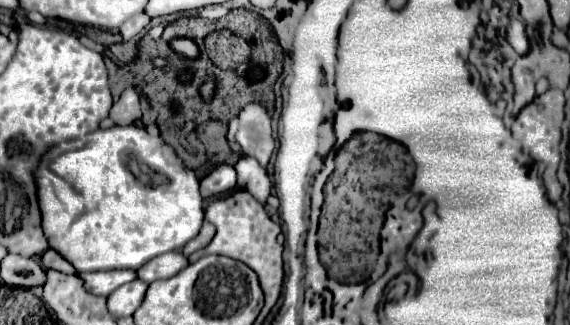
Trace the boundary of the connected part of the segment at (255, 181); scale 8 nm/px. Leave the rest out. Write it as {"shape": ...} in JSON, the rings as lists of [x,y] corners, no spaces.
{"shape":[[[240,156],[240,160],[236,162],[234,168],[238,172],[238,188],[250,192],[264,206],[270,196],[270,190],[272,190],[272,182],[270,182],[266,170],[258,164],[258,160],[254,160],[250,156]]]}

